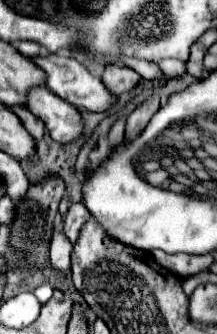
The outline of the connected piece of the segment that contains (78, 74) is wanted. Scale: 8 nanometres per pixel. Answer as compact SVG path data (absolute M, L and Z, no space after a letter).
M50 53L46 57L36 57L32 59L38 67L42 67L48 75L48 89L62 97L64 101L68 101L70 105L78 107L78 109L86 109L86 111L96 111L96 113L104 113L108 111L114 103L116 97L104 87L104 83L100 81L100 77L92 75L82 63L78 63L72 55L64 55L64 53Z

